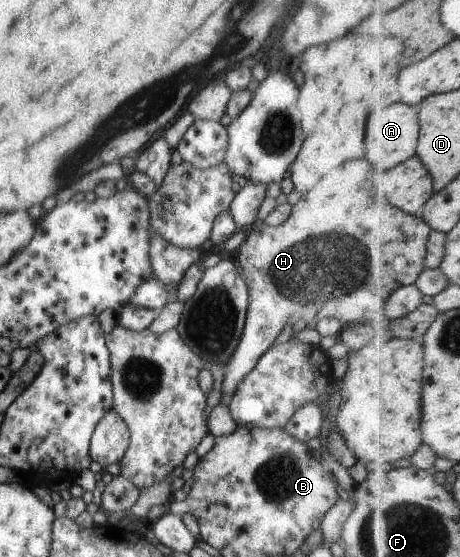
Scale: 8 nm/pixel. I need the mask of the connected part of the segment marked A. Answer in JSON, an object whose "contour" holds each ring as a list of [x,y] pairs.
{"contour":[[[394,104],[392,108],[378,108],[368,114],[366,122],[366,160],[371,166],[378,167],[381,171],[396,168],[410,159],[419,151],[421,139],[420,107],[409,104]]]}

